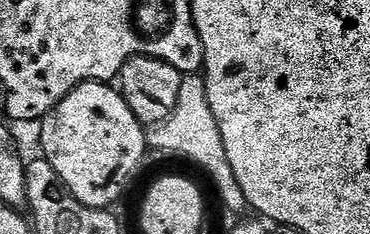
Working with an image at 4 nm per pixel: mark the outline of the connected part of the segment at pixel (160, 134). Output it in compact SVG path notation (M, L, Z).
M184 75L181 82L181 94L177 98L177 106L169 118L160 124L152 124L146 129L148 149L168 152L171 156L184 156L192 160L199 168L204 168L211 175L223 204L231 212L248 211L245 194L241 194L241 186L237 186L237 178L233 178L233 166L229 166L229 157L225 155L225 142L221 142L221 130L217 130L217 118L213 118L213 110L209 110L207 82L202 75Z

